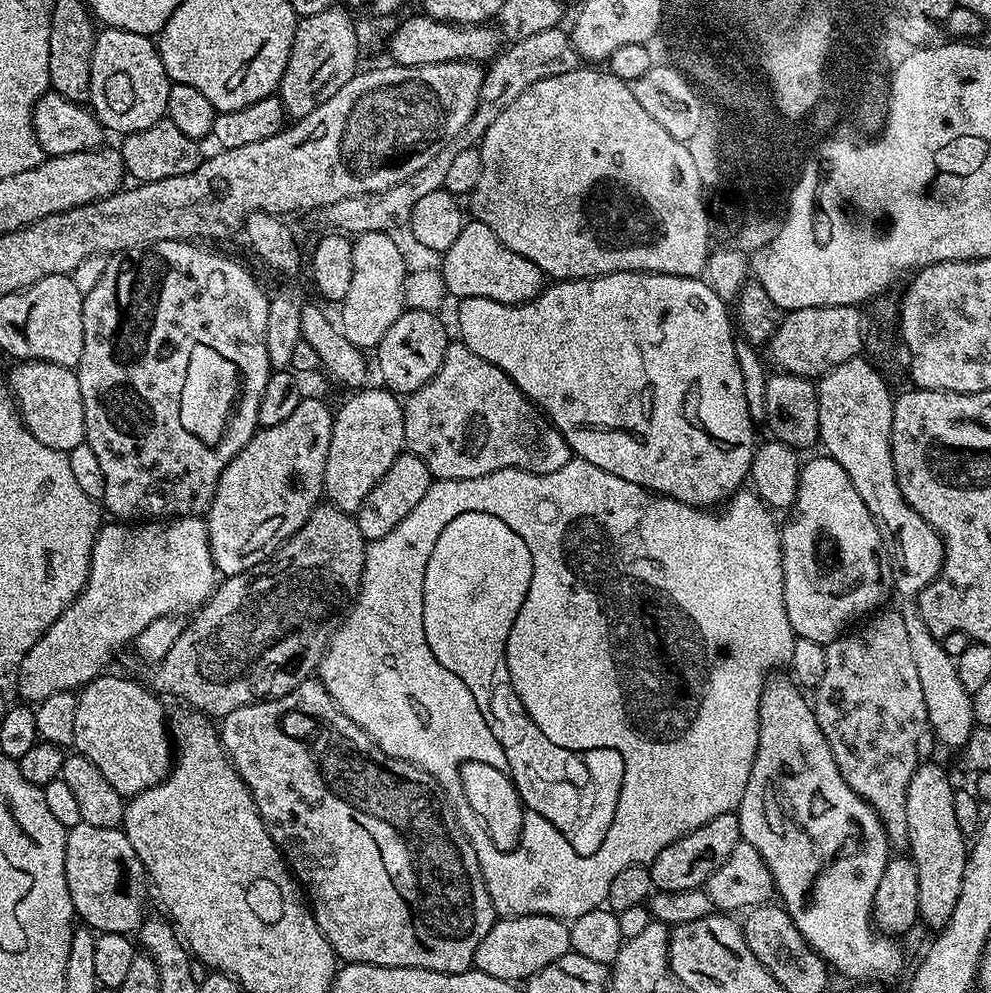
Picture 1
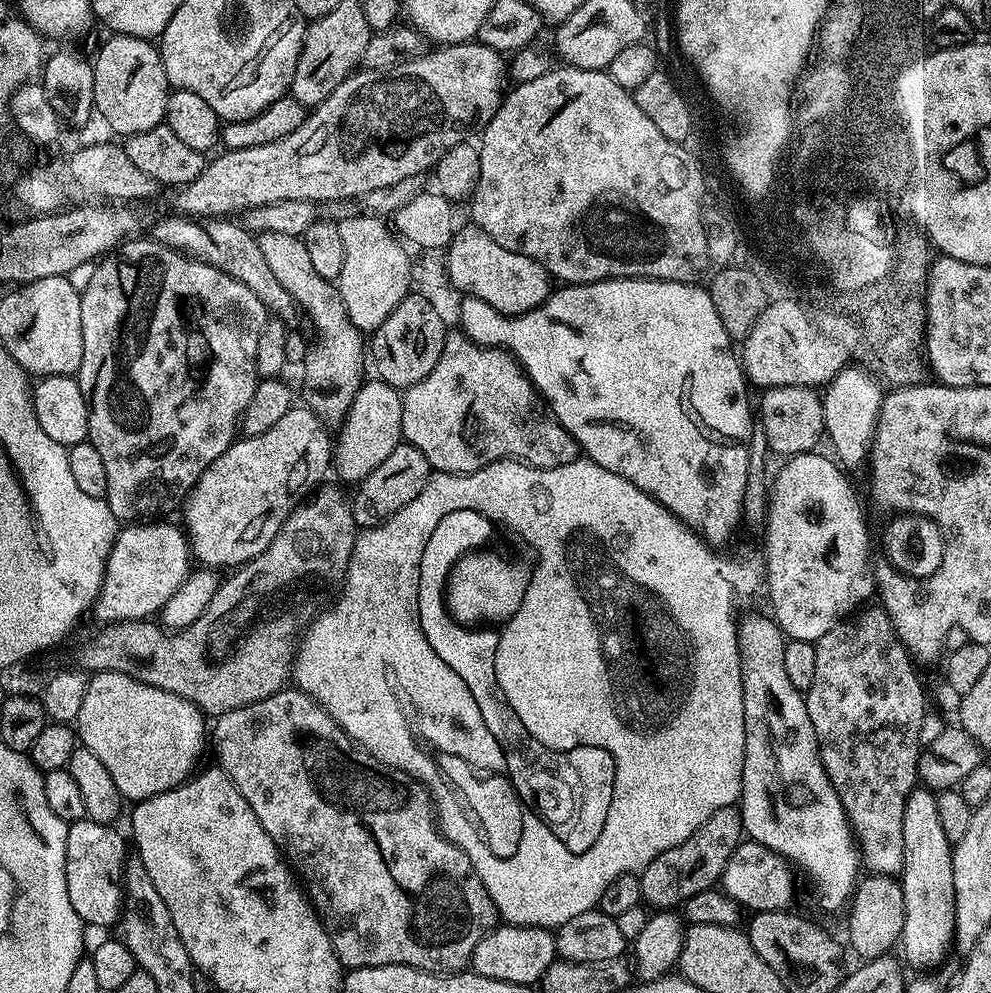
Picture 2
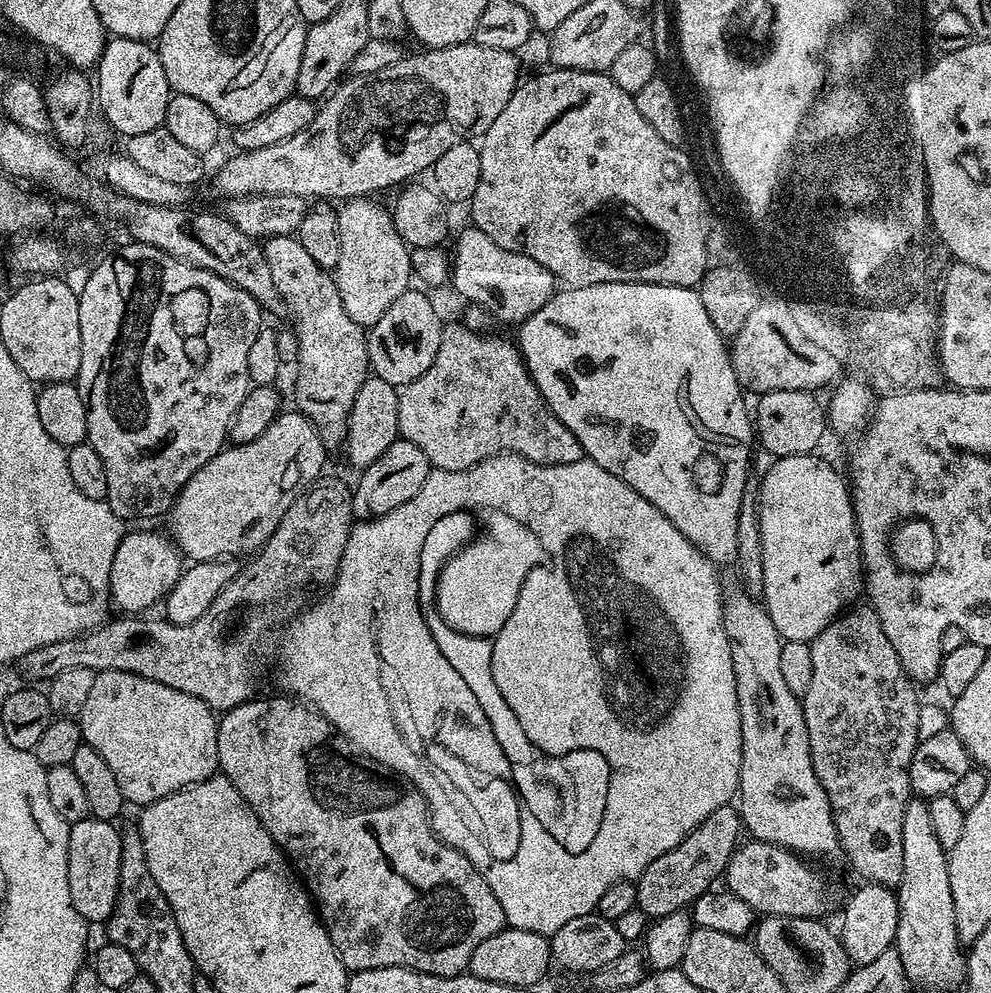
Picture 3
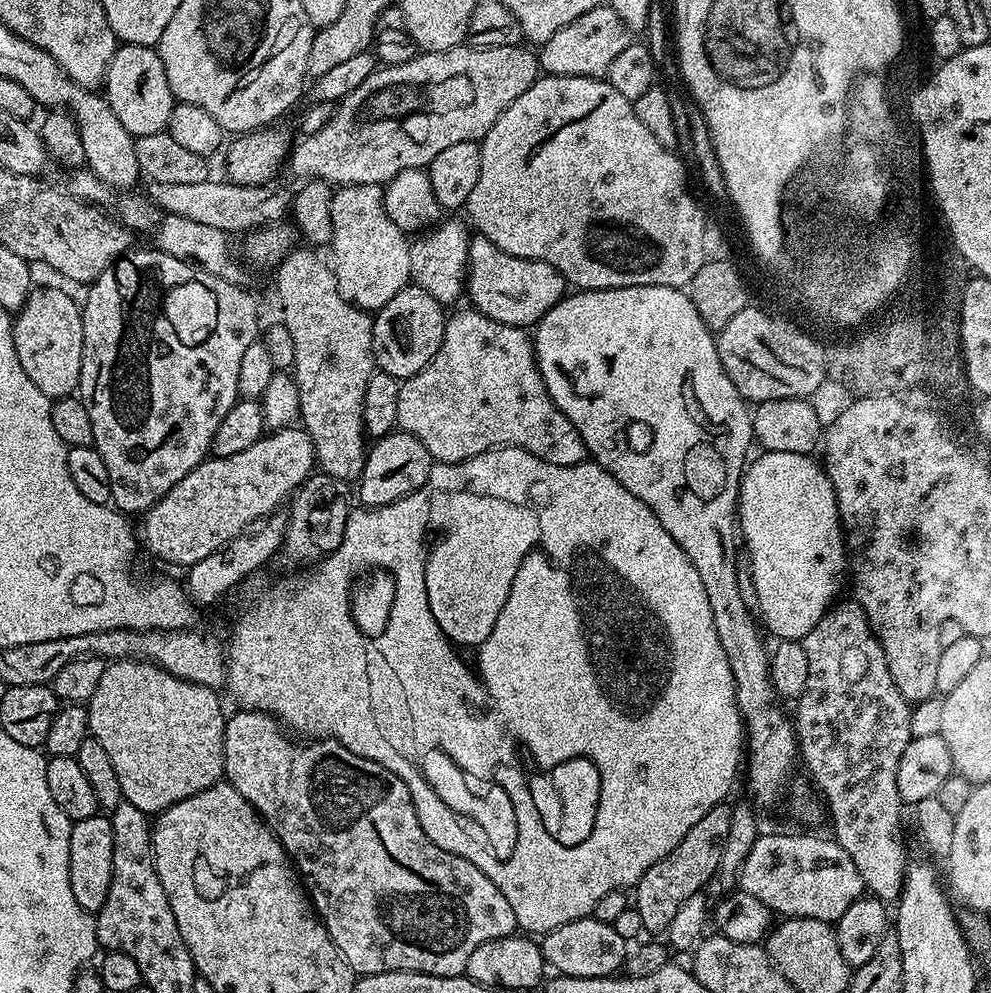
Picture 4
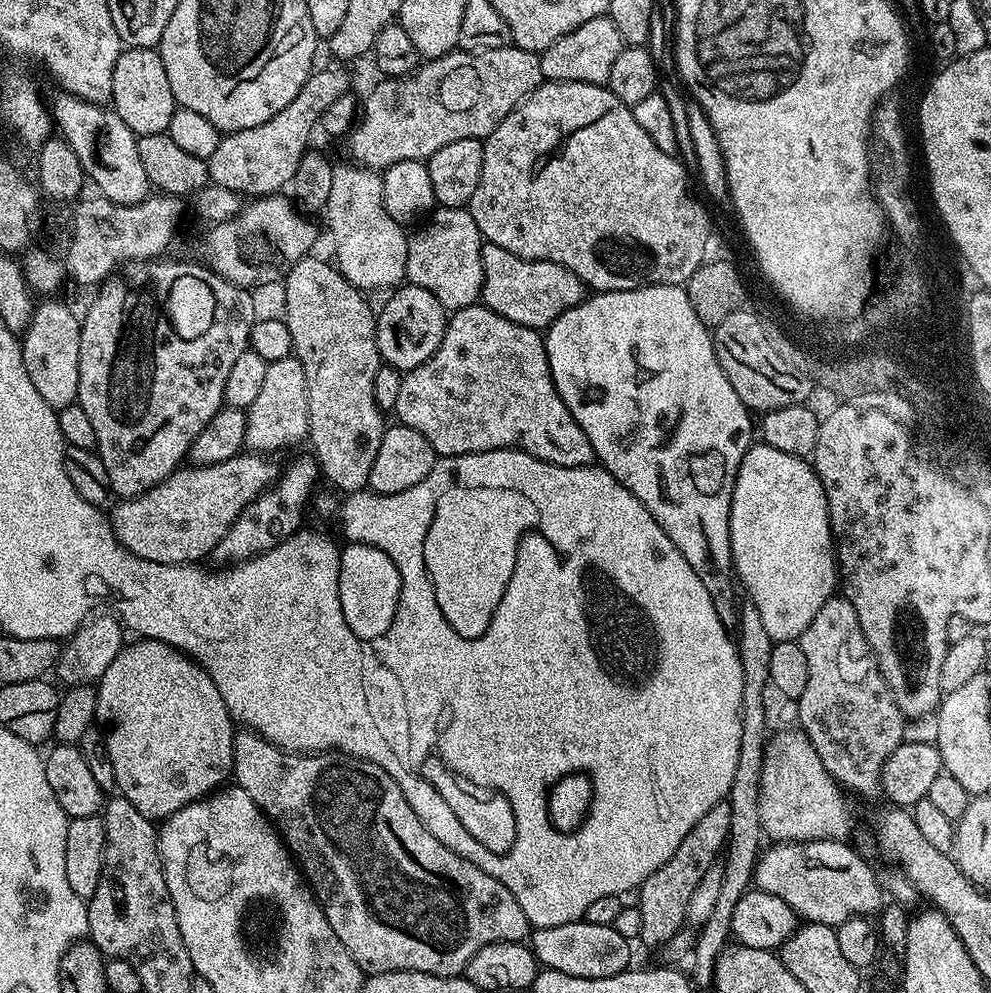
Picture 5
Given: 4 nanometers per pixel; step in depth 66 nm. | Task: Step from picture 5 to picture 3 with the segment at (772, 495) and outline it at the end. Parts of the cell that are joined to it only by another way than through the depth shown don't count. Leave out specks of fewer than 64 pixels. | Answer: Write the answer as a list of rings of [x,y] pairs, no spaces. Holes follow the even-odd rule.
[[[809,454],[807,456],[781,456],[773,459],[772,469],[762,476],[759,481],[759,519],[762,544],[762,582],[764,593],[762,603],[768,609],[770,622],[778,630],[778,634],[784,640],[806,640],[811,642],[831,620],[836,619],[845,611],[846,606],[853,603],[856,595],[864,592],[864,569],[860,559],[860,533],[856,530],[856,515],[852,509],[852,493],[847,479],[844,480],[824,460],[819,460],[819,455]]]

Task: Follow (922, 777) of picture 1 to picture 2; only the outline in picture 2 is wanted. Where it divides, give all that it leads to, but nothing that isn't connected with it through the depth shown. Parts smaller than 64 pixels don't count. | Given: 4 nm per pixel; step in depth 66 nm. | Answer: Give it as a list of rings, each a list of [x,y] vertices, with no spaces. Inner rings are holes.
[[[917,786],[906,798],[906,814],[902,818],[902,846],[904,847],[904,870],[901,884],[906,898],[906,922],[900,935],[904,948],[902,960],[905,965],[920,968],[923,964],[938,964],[948,948],[953,947],[956,934],[956,895],[954,894],[954,862],[952,861],[953,841],[946,838],[942,830],[942,818],[938,814],[937,793],[927,786]]]

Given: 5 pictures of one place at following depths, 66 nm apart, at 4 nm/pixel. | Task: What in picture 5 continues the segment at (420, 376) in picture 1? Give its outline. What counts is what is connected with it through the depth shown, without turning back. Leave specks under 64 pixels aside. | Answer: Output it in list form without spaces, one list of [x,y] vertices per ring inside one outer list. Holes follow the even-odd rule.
[[[405,283],[389,296],[392,297],[376,316],[376,341],[381,361],[403,374],[425,364],[434,350],[438,350],[448,325],[449,313],[442,302],[430,294],[430,290],[422,290],[422,286],[417,284]]]

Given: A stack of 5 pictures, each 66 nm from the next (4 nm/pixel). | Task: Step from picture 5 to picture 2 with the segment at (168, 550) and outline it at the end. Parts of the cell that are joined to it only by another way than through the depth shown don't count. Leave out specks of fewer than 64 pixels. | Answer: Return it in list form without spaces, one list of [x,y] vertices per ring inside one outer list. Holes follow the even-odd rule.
[[[294,406],[275,426],[270,426],[270,430],[266,430],[266,434],[244,436],[237,439],[201,474],[182,508],[182,513],[184,512],[184,521],[182,521],[182,524],[186,529],[186,535],[190,541],[190,548],[194,553],[195,559],[199,563],[200,560],[204,563],[201,565],[207,566],[212,570],[221,570],[220,568],[235,570],[242,564],[249,564],[258,554],[262,554],[262,550],[266,550],[266,546],[270,546],[270,542],[274,542],[274,538],[278,534],[278,530],[282,530],[286,518],[290,518],[290,514],[301,504],[305,497],[315,492],[317,488],[325,483],[324,475],[330,472],[330,465],[334,460],[334,440],[330,432],[328,436],[327,431],[329,432],[329,429],[326,427],[324,421],[319,420],[309,408],[306,406]]]

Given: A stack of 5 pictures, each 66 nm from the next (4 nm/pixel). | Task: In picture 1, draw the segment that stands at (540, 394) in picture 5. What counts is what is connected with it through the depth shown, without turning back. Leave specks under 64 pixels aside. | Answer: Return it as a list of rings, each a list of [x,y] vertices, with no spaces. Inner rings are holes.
[[[463,342],[449,343],[442,366],[426,386],[411,393],[403,401],[404,442],[407,451],[426,462],[426,470],[437,480],[469,480],[494,474],[503,468],[521,468],[541,476],[562,470],[574,459],[572,447],[552,425],[543,411],[525,396],[524,391],[498,366],[486,358],[478,358]]]

